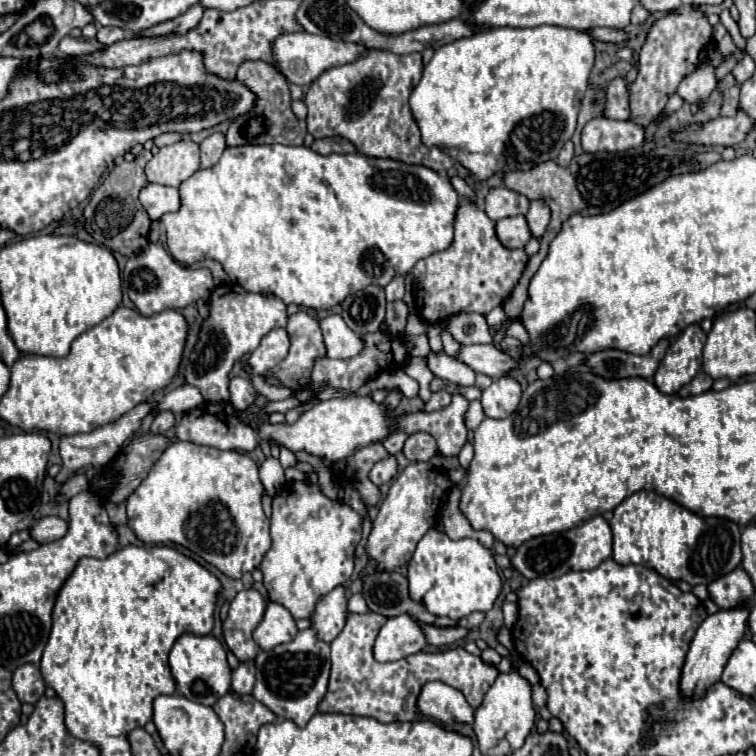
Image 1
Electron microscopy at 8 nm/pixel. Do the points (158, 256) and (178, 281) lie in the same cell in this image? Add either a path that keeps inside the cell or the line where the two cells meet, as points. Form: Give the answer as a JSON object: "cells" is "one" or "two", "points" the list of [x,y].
{"cells":"one","points":[[163,273]]}

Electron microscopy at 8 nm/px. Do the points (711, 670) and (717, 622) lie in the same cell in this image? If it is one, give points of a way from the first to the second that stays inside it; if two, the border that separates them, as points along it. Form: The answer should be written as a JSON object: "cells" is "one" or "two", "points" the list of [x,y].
{"cells":"one","points":[[716,644]]}

